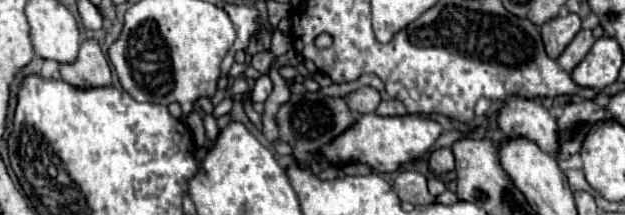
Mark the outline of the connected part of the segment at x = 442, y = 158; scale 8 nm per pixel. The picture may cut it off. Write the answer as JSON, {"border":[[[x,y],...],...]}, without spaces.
{"border":[[[440,148],[440,150],[434,150],[430,154],[430,160],[428,160],[428,170],[436,176],[440,174],[446,174],[450,170],[454,170],[454,154],[450,148]]]}

